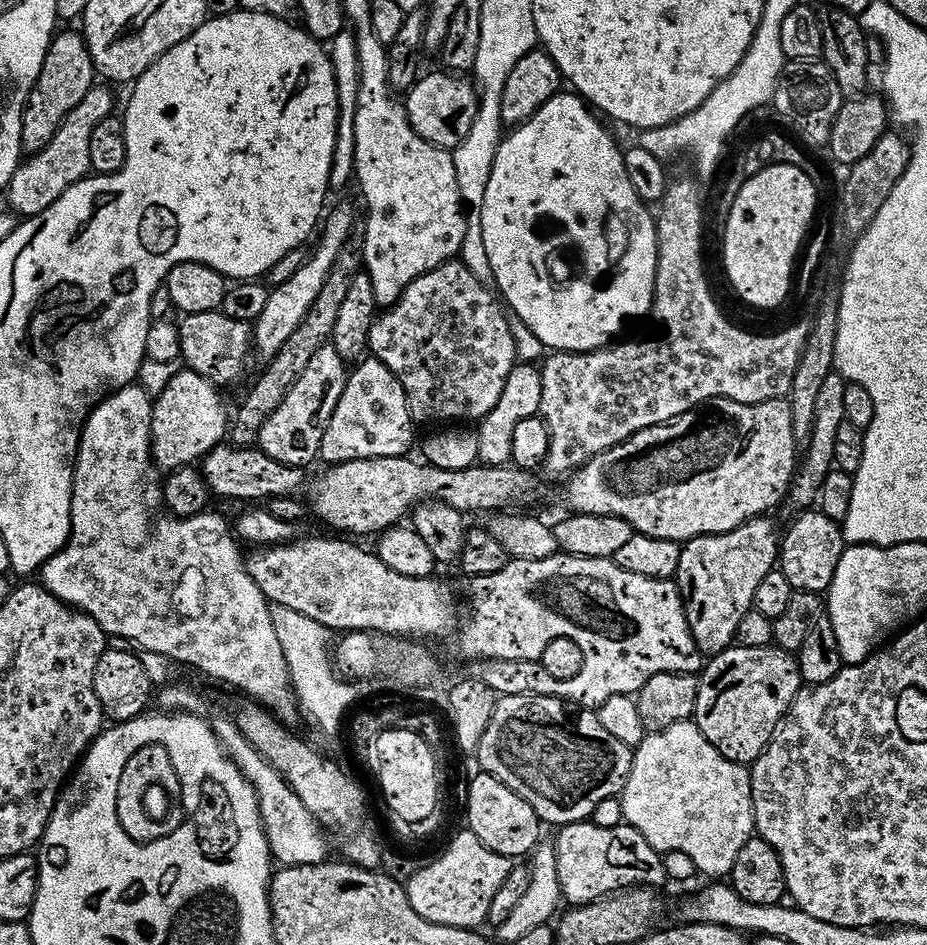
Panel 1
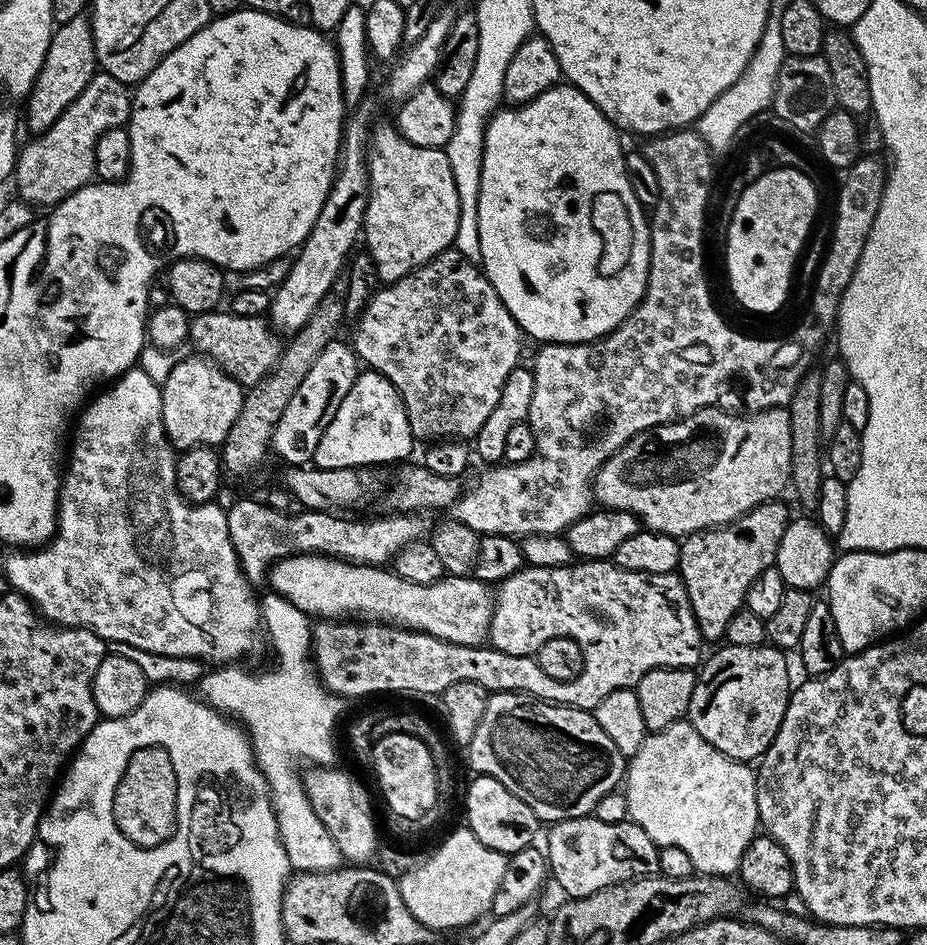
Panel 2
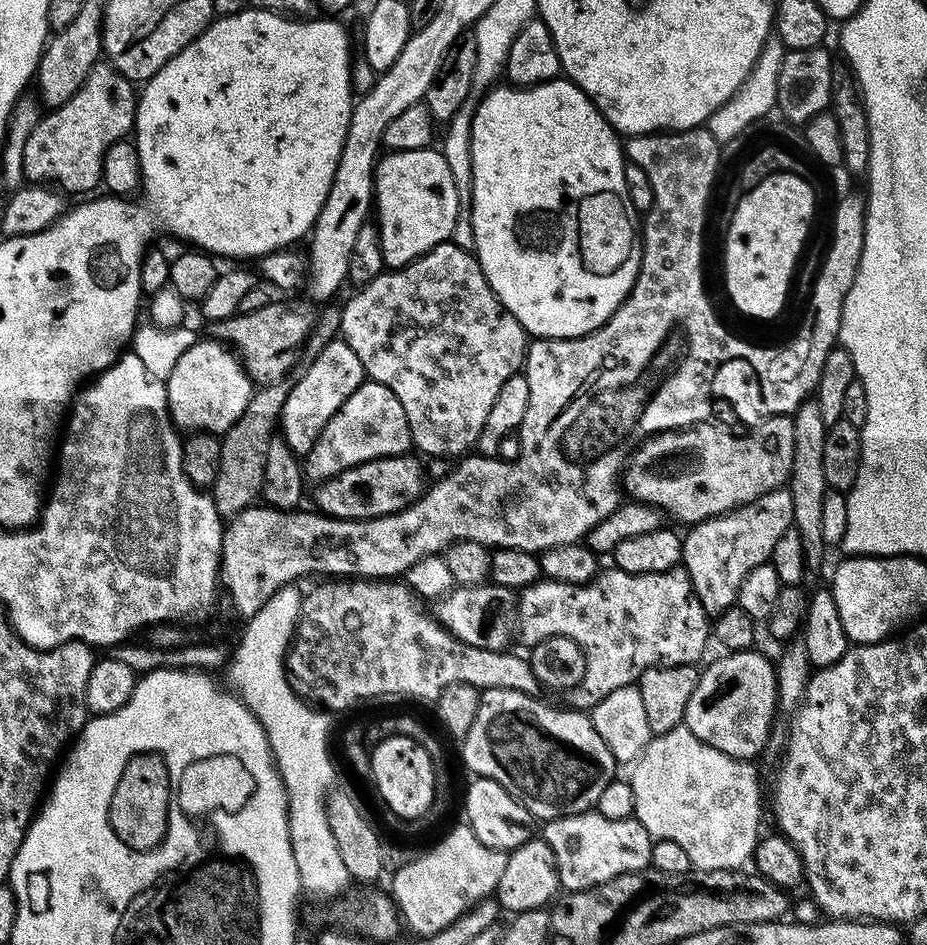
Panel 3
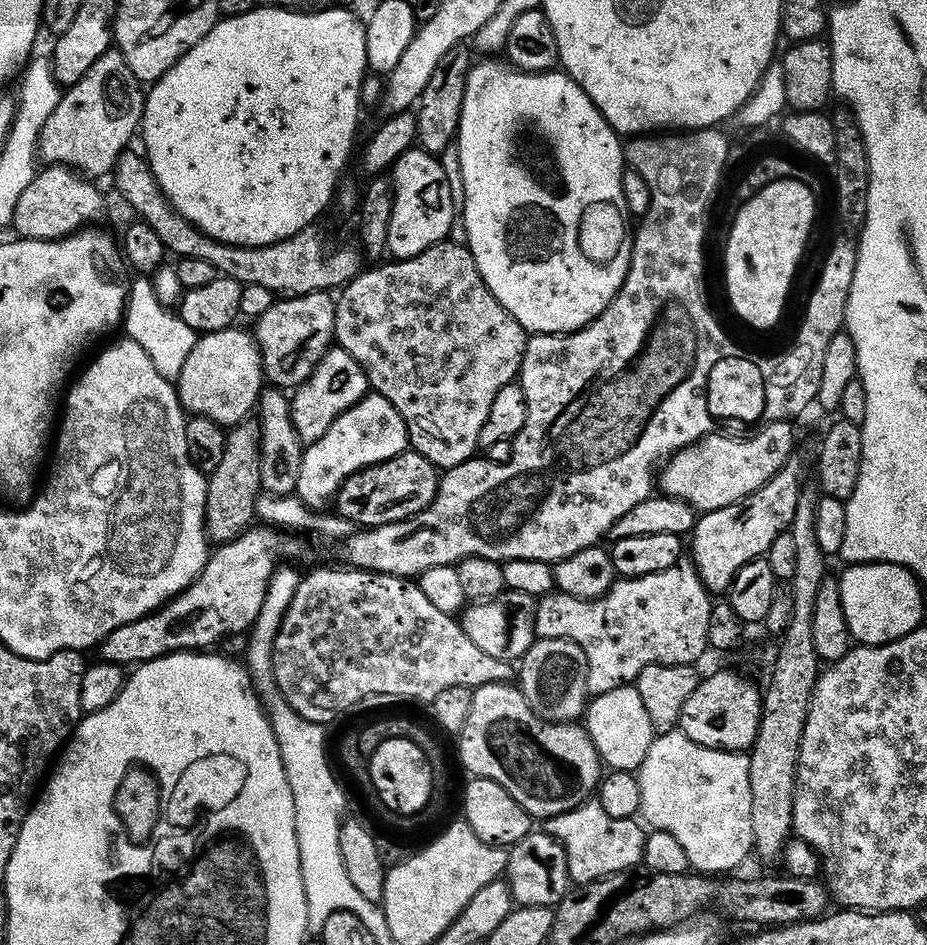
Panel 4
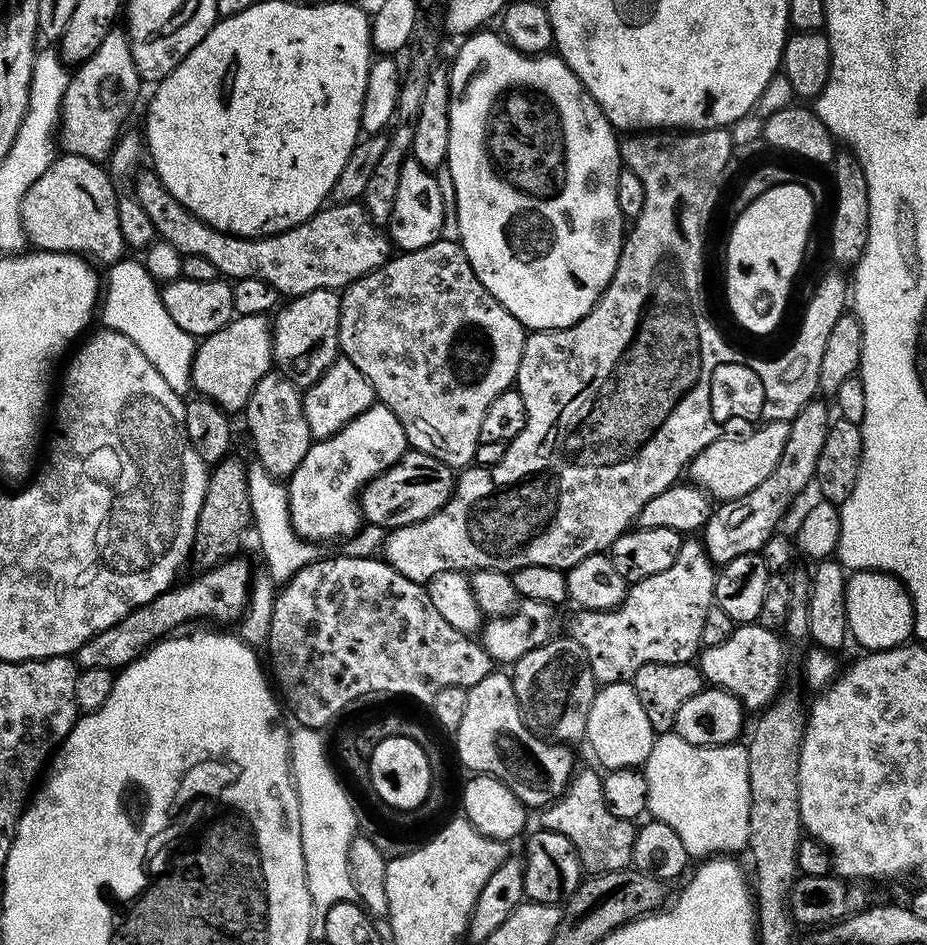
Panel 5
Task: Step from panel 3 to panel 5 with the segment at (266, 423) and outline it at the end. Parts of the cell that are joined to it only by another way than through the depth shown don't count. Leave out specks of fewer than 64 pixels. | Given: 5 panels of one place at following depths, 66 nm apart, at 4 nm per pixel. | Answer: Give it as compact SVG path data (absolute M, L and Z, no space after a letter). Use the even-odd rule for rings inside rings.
M225 458L211 469L202 510L198 510L198 520L192 539L191 555L207 570L216 567L222 560L229 559L236 548L236 539L251 521L250 495L247 493L247 471L233 458Z

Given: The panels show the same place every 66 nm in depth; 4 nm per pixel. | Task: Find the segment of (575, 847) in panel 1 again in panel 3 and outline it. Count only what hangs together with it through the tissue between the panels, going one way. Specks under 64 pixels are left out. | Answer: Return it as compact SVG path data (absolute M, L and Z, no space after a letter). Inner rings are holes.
M589 810L547 821L543 828L542 838L550 850L554 850L554 862L564 892L586 890L622 874L642 872L652 863L654 838L634 818L602 818L600 812Z

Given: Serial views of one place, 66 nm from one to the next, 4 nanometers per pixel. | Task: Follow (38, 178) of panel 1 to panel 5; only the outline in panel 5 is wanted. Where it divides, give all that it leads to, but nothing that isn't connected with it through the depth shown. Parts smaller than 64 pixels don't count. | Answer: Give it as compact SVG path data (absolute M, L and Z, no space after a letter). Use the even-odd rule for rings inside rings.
M114 30L102 38L102 46L98 46L96 53L85 60L71 73L68 89L64 95L64 108L60 111L60 126L58 140L65 153L74 156L85 156L88 160L97 162L107 161L112 155L112 147L125 131L124 123L136 104L136 95L140 92L142 81L140 71L136 68L132 43L128 40L128 33L124 30Z

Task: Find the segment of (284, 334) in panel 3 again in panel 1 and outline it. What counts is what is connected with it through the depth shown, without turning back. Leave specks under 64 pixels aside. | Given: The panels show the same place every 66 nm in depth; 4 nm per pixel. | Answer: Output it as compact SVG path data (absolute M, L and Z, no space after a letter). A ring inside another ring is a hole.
M222 311L181 315L180 360L187 371L202 374L212 384L225 386L240 380L248 368L248 355L253 355L253 325L247 320L230 318Z

